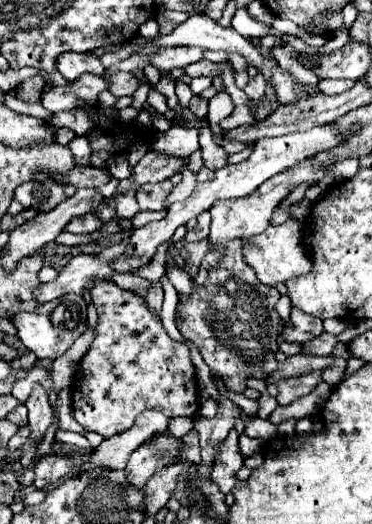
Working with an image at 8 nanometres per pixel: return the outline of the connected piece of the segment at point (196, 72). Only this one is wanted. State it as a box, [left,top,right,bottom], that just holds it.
[183,59,223,79]

